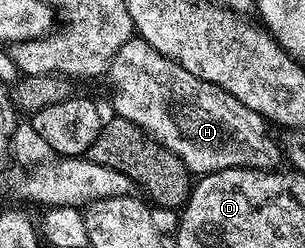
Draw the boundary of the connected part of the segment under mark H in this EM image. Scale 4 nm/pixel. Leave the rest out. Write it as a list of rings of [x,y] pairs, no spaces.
[[[138,35],[122,46],[109,65],[106,77],[112,80],[116,91],[112,99],[115,116],[130,119],[130,123],[142,127],[155,141],[162,143],[162,147],[174,151],[174,155],[178,155],[193,174],[203,175],[219,169],[272,169],[275,161],[281,160],[281,146],[272,142],[268,135],[270,127],[264,118],[250,111],[250,107],[238,103],[238,99],[222,91],[222,87],[206,83],[198,79],[198,75],[190,75],[186,67],[166,59],[166,55],[154,51],[154,47]]]

